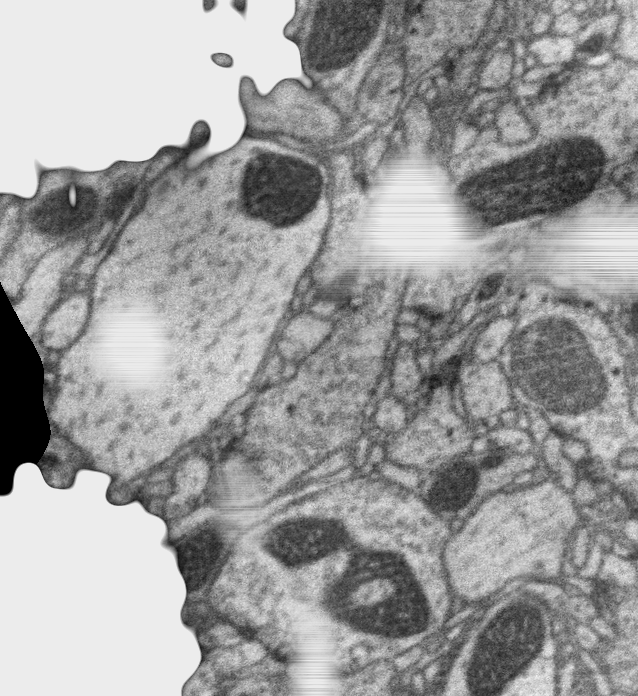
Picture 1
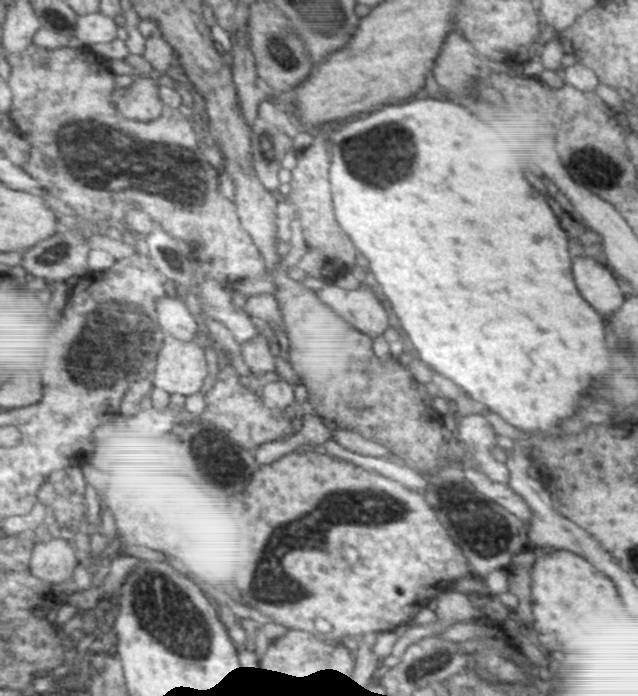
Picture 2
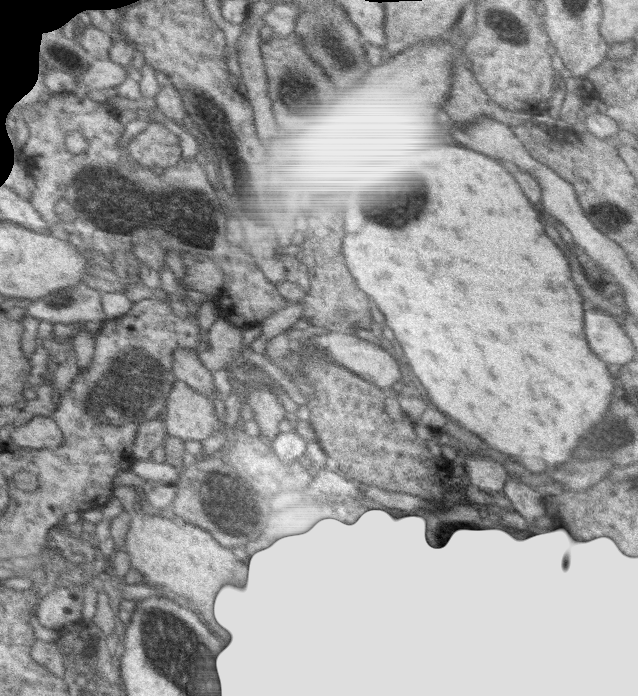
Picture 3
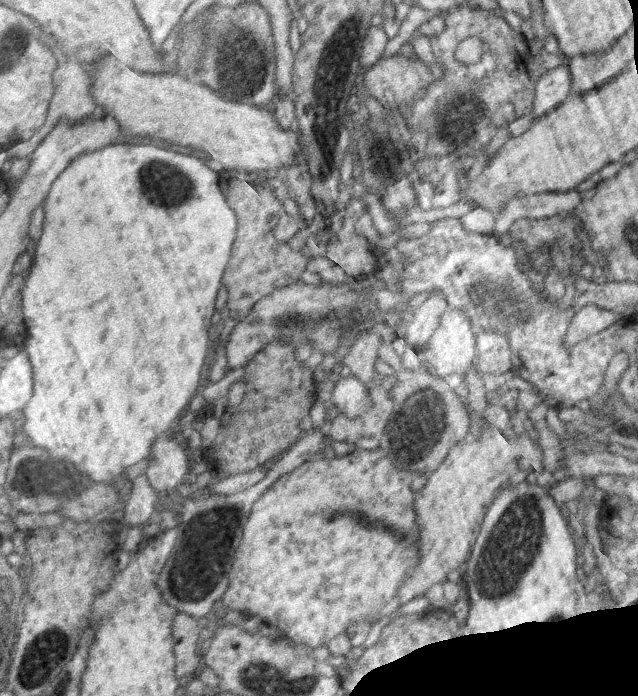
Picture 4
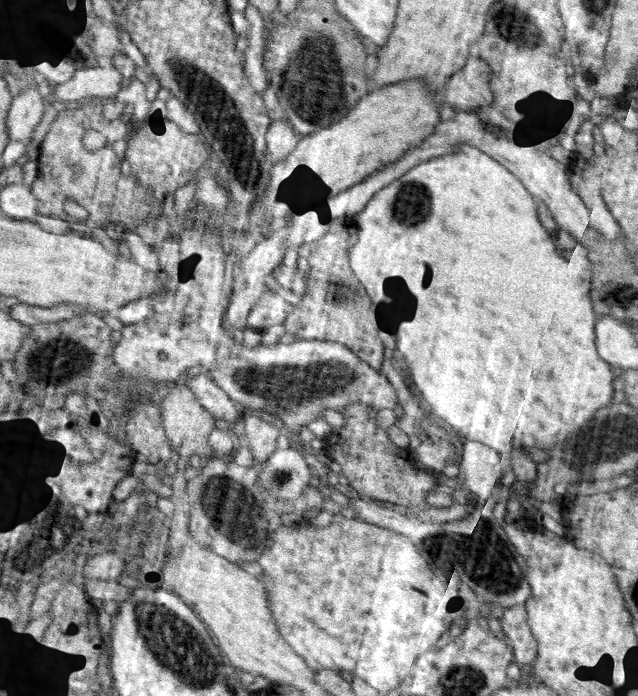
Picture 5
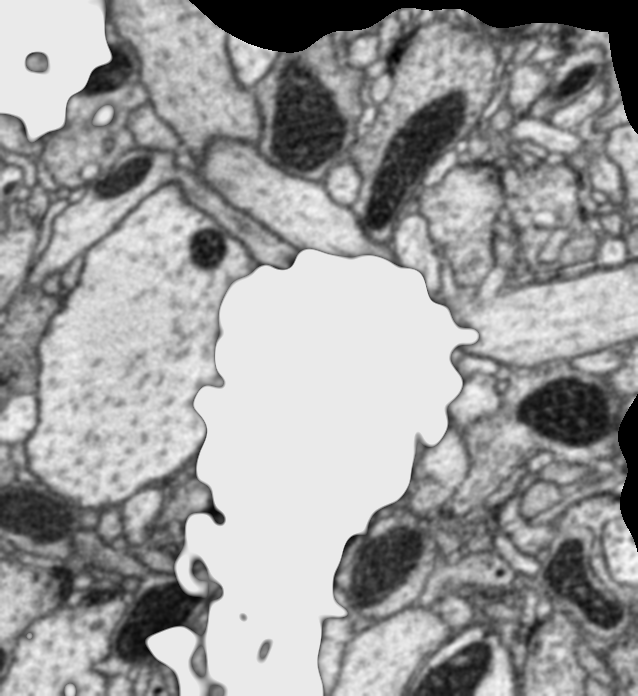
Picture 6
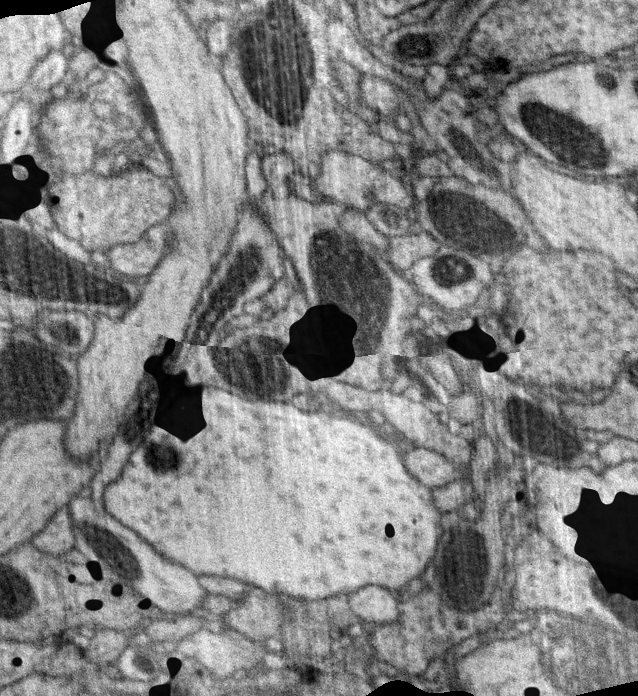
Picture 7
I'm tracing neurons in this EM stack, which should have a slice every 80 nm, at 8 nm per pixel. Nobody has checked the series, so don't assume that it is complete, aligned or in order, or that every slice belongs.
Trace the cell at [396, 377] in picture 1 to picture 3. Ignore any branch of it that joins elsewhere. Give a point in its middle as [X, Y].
[268, 412]

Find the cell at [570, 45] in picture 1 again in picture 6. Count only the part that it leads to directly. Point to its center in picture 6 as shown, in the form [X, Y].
[558, 141]

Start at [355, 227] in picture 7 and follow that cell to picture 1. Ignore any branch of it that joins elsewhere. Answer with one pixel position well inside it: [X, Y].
[495, 335]

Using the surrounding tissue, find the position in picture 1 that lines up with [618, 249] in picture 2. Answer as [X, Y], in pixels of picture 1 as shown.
[45, 290]

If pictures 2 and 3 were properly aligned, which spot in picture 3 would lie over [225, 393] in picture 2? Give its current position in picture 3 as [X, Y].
[237, 438]

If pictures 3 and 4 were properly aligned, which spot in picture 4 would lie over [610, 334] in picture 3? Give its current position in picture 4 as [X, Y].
[4, 380]

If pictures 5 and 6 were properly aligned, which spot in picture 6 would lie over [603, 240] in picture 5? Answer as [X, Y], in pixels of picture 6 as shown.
[27, 311]

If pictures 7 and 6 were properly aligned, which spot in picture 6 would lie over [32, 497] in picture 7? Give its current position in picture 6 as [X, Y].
[193, 109]

